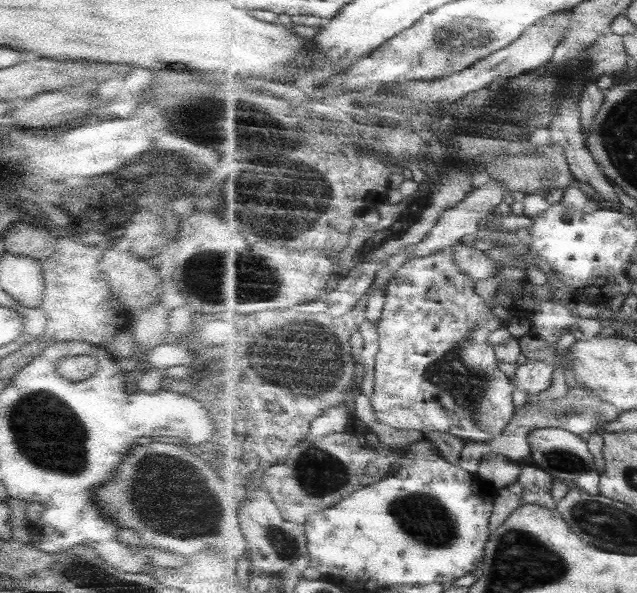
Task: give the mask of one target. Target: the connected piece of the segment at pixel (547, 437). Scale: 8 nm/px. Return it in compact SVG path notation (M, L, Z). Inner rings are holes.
M563 428L535 429L527 435L527 440L530 446L530 455L535 461L535 465L545 472L549 472L554 480L560 482L563 480L576 481L582 474L587 474L589 470L593 470L593 465L597 464L591 455L587 440L573 434L570 430Z

